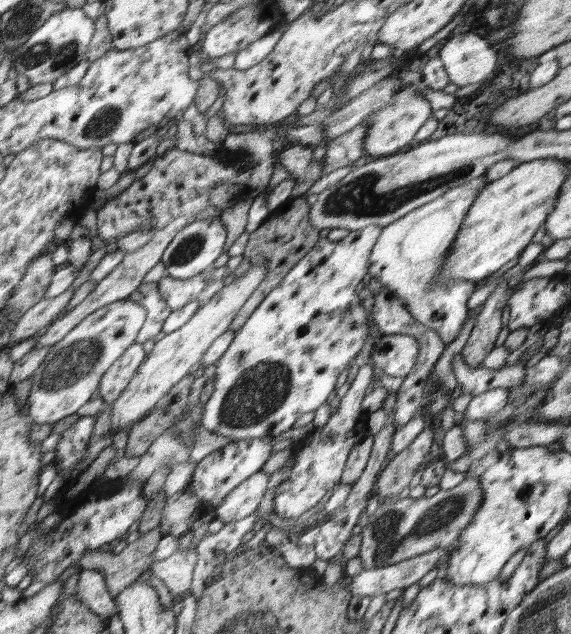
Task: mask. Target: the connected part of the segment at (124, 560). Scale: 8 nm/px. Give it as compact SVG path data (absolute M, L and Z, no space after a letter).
M159 525L157 528L140 536L136 542L122 545L117 550L109 550L106 552L88 551L81 562L78 563L78 566L81 569L98 570L98 572L102 572L108 593L116 598L122 590L136 581L142 572L148 571L148 568L154 564L152 556L154 555L154 552L156 552L156 548L158 548L162 538L167 535L169 535L167 528L163 528L163 526Z

